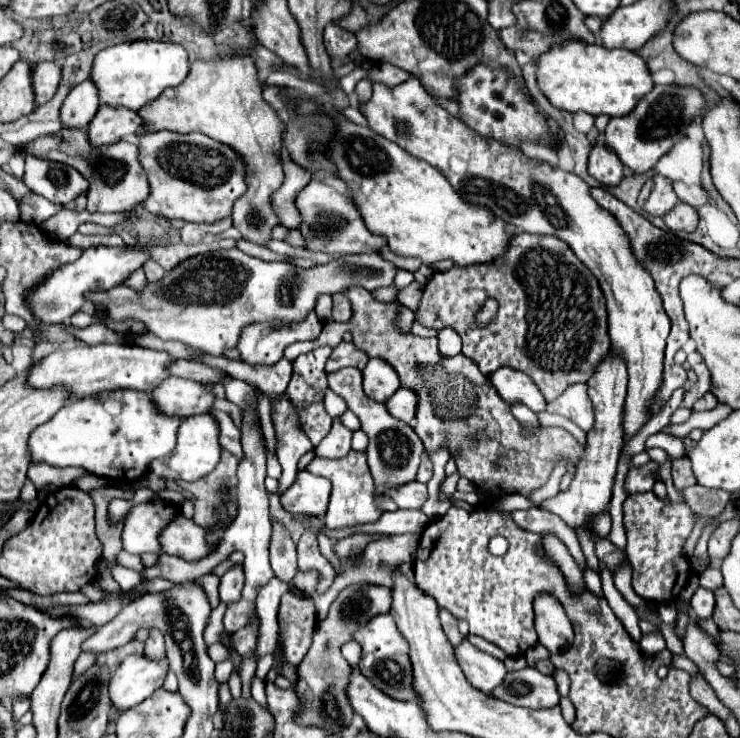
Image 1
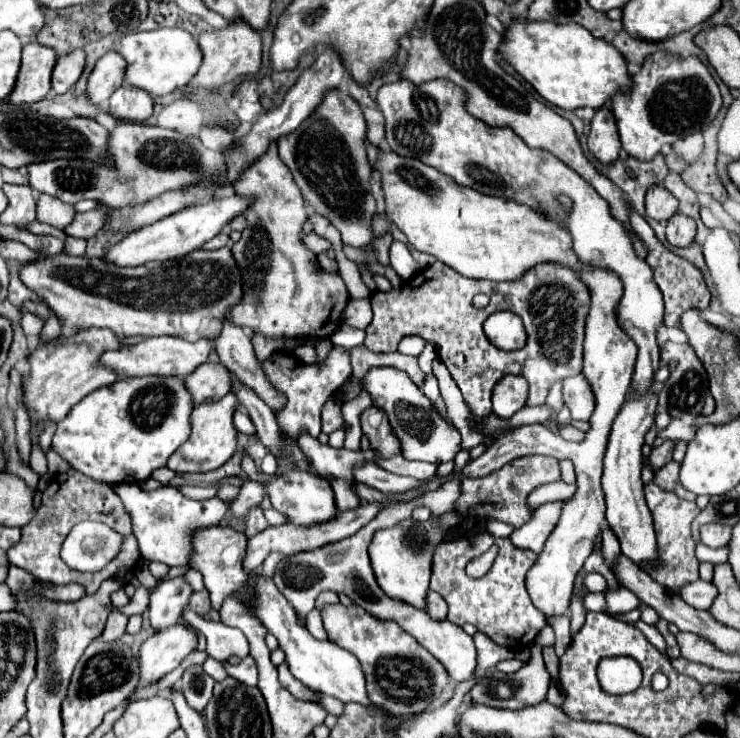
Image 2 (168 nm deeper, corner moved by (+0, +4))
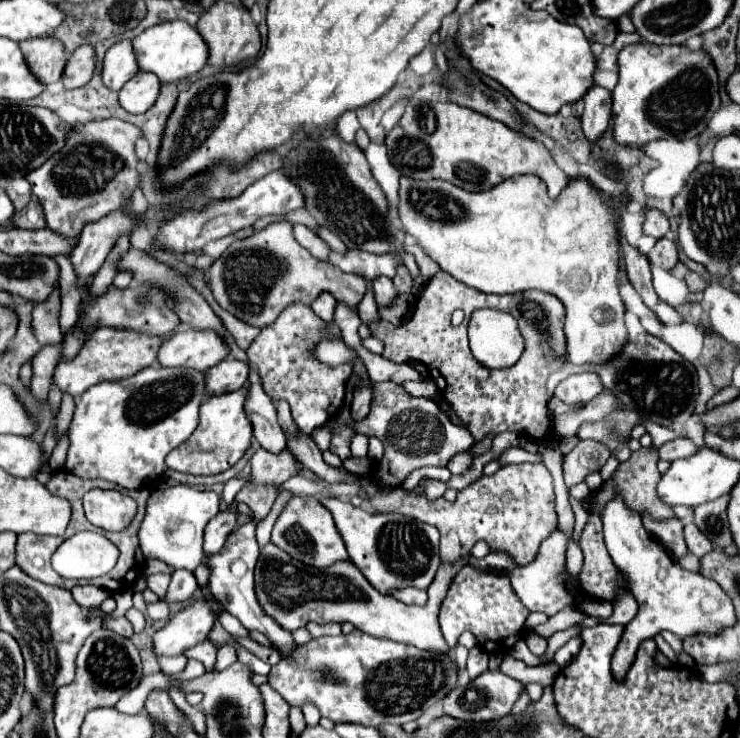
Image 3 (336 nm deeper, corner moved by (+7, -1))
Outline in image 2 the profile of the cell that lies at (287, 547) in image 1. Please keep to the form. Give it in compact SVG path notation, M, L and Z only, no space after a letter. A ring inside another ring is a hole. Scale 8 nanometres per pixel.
M322 694L320 704L322 704L322 708L326 708L330 714L336 714L336 716L342 716L342 714L344 714L344 704L338 702L334 696L326 696L326 694Z

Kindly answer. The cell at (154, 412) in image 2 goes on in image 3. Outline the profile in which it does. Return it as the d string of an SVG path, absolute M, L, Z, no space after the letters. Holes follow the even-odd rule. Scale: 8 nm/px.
M145 367L143 371L123 381L103 381L89 387L75 405L69 425L69 451L65 469L83 479L107 479L125 489L141 489L159 481L165 467L165 457L179 447L195 431L199 405L203 401L203 373L185 367Z

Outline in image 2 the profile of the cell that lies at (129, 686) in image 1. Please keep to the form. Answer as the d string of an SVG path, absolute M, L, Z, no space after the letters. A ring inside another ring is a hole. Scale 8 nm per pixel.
M172 624L150 636L138 654L140 682L158 682L172 672L198 646L198 630L192 626Z

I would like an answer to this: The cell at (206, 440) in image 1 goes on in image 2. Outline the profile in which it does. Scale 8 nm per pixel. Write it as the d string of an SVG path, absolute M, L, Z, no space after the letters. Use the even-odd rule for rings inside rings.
M228 392L218 402L202 402L192 414L192 434L190 438L168 458L168 468L174 472L210 472L228 462L238 448L238 430L232 422L234 412L240 402L234 392Z

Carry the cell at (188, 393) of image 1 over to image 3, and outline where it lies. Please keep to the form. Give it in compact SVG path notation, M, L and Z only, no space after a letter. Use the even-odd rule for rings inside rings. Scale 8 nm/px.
M223 359L223 363L217 363L215 367L207 369L205 373L205 393L207 395L221 395L235 391L245 385L249 367L243 361L237 359Z

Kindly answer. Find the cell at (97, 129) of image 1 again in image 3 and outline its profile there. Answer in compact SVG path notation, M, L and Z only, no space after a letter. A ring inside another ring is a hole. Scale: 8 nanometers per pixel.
M137 73L121 91L119 91L119 103L127 113L141 115L147 113L157 95L159 95L159 79L151 73Z

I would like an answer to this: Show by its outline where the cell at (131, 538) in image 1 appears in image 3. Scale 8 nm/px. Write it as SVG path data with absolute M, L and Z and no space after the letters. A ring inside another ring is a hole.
M173 485L167 489L155 489L147 499L145 517L137 531L139 547L145 559L159 559L173 571L195 567L203 561L203 531L213 515L219 511L219 497L213 491L201 491L189 485Z

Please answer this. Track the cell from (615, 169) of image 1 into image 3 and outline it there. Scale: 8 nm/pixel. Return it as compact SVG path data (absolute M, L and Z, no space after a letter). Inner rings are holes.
M591 87L587 91L587 95L583 97L583 115L581 115L581 125L583 125L583 133L587 137L587 141L597 141L605 135L607 127L609 127L609 119L611 119L611 93L603 87Z

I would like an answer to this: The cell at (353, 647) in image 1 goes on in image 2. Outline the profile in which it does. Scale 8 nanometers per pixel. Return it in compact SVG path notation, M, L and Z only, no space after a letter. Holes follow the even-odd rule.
M312 610L312 612L306 616L306 628L308 628L308 632L310 632L316 640L326 640L326 630L322 628L322 618L320 618L318 610Z

